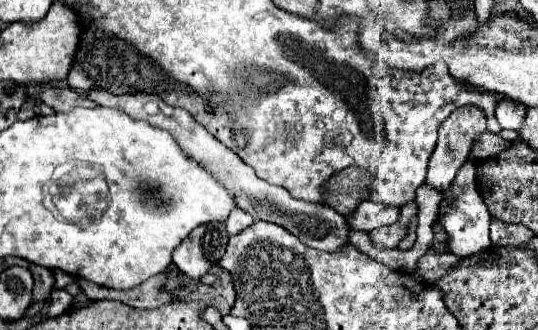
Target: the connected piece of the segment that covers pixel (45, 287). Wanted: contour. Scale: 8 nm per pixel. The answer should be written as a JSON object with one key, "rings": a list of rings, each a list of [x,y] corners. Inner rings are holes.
{"rings":[[[30,265],[28,267],[34,277],[34,301],[42,301],[50,295],[52,285],[54,285],[54,275],[52,271],[40,267],[40,265]]]}

